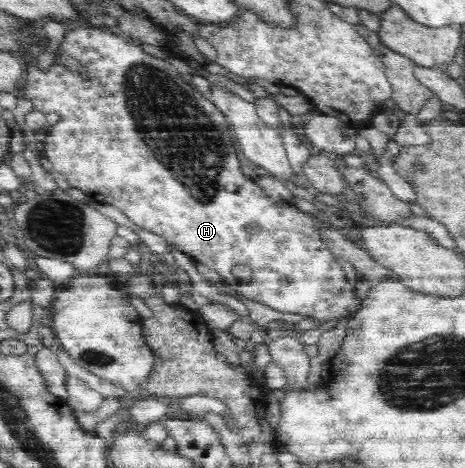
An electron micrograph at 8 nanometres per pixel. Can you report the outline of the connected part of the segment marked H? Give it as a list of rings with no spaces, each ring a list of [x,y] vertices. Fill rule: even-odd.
[[[67,27],[63,42],[60,44],[63,52],[67,56],[73,56],[80,64],[86,65],[86,75],[75,74],[69,68],[61,68],[61,64],[53,63],[48,70],[41,70],[37,66],[37,59],[29,57],[28,60],[23,60],[25,66],[24,78],[25,86],[21,94],[27,99],[33,101],[35,110],[43,113],[55,112],[59,114],[60,120],[53,126],[48,126],[45,130],[42,140],[44,143],[44,152],[47,160],[51,162],[53,170],[63,174],[69,186],[81,190],[87,196],[95,196],[97,202],[103,204],[111,204],[115,208],[119,208],[130,221],[135,225],[150,231],[153,234],[163,236],[171,246],[175,246],[179,251],[197,258],[202,265],[209,269],[216,270],[223,277],[224,286],[238,295],[255,301],[263,302],[263,305],[271,306],[279,312],[291,312],[291,314],[301,314],[307,318],[315,318],[315,320],[333,320],[333,318],[341,318],[345,314],[354,314],[358,310],[359,298],[355,296],[355,292],[351,290],[351,286],[347,284],[347,280],[343,278],[343,270],[339,266],[339,262],[333,258],[335,256],[332,251],[324,244],[322,240],[322,232],[320,232],[320,224],[318,224],[315,216],[307,212],[301,212],[297,207],[289,207],[289,205],[279,205],[271,195],[268,195],[255,182],[255,180],[245,177],[241,171],[241,162],[235,151],[233,132],[229,126],[227,117],[215,106],[215,103],[206,99],[195,89],[193,85],[189,85],[181,76],[181,72],[169,63],[169,59],[158,59],[151,54],[143,51],[141,44],[135,43],[133,40],[123,38],[121,35],[114,34],[102,30],[102,27],[91,27],[69,29]],[[257,222],[259,232],[257,234],[249,234],[247,226]],[[237,264],[249,264],[253,270],[253,278],[249,282],[245,282],[245,286],[239,284],[239,280],[235,278],[231,270]]]

